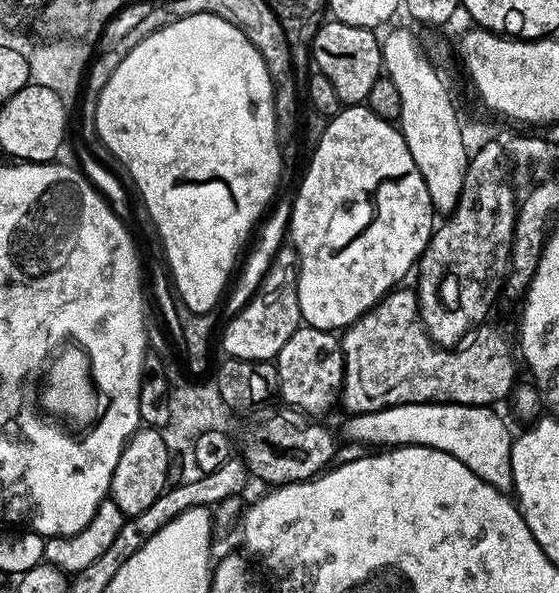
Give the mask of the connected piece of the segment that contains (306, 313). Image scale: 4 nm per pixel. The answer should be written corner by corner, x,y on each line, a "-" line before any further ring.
365,104
346,105
335,117
325,122
326,130
318,137
318,146
310,157
310,166
298,185
298,194
292,197
290,207
289,240
298,252
298,298
300,299
300,315
303,322
317,329
331,331
345,331
353,321
359,321
361,317
374,305
378,305
387,293
395,287
401,286
406,276
411,276
412,270
417,266
422,252
428,247
430,236
436,228
436,214
432,195
428,195
428,187
424,183
424,175
420,175
420,167
416,167
412,160
412,151
408,151
408,143
404,143
404,135
401,128
395,122
380,119

